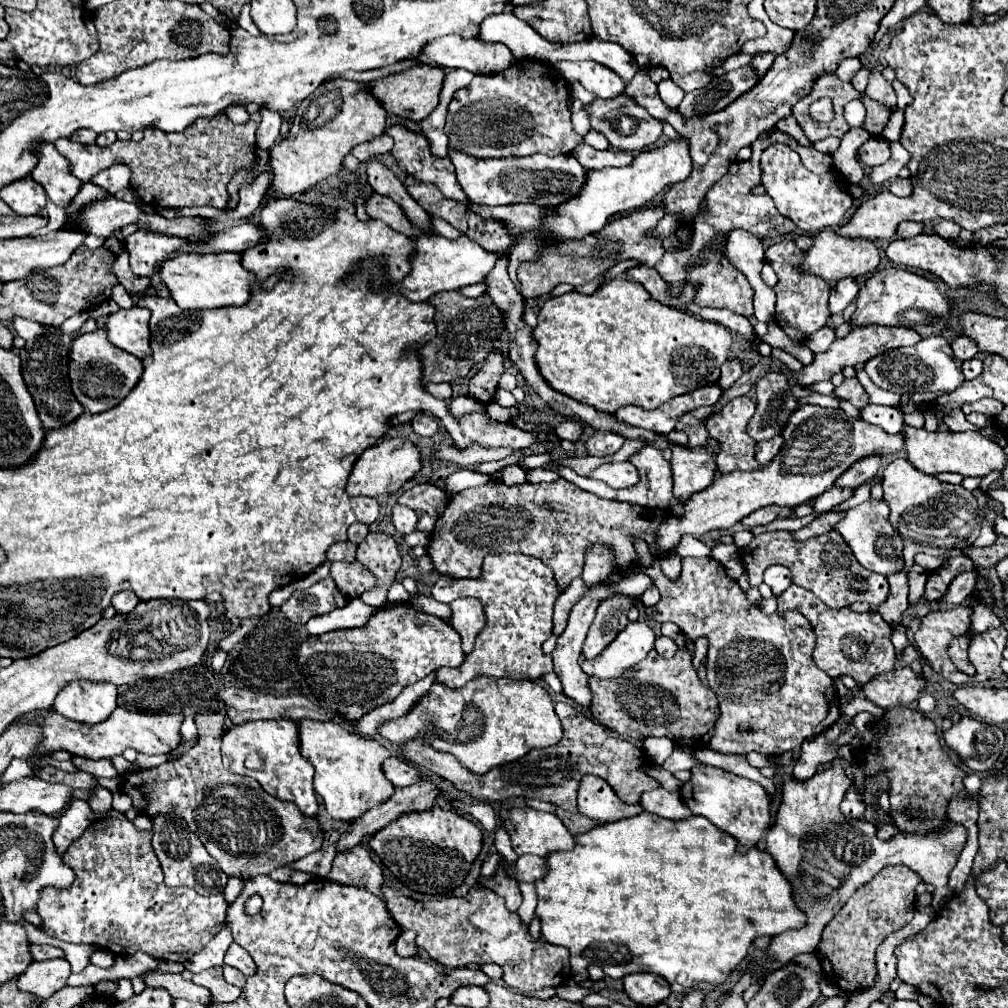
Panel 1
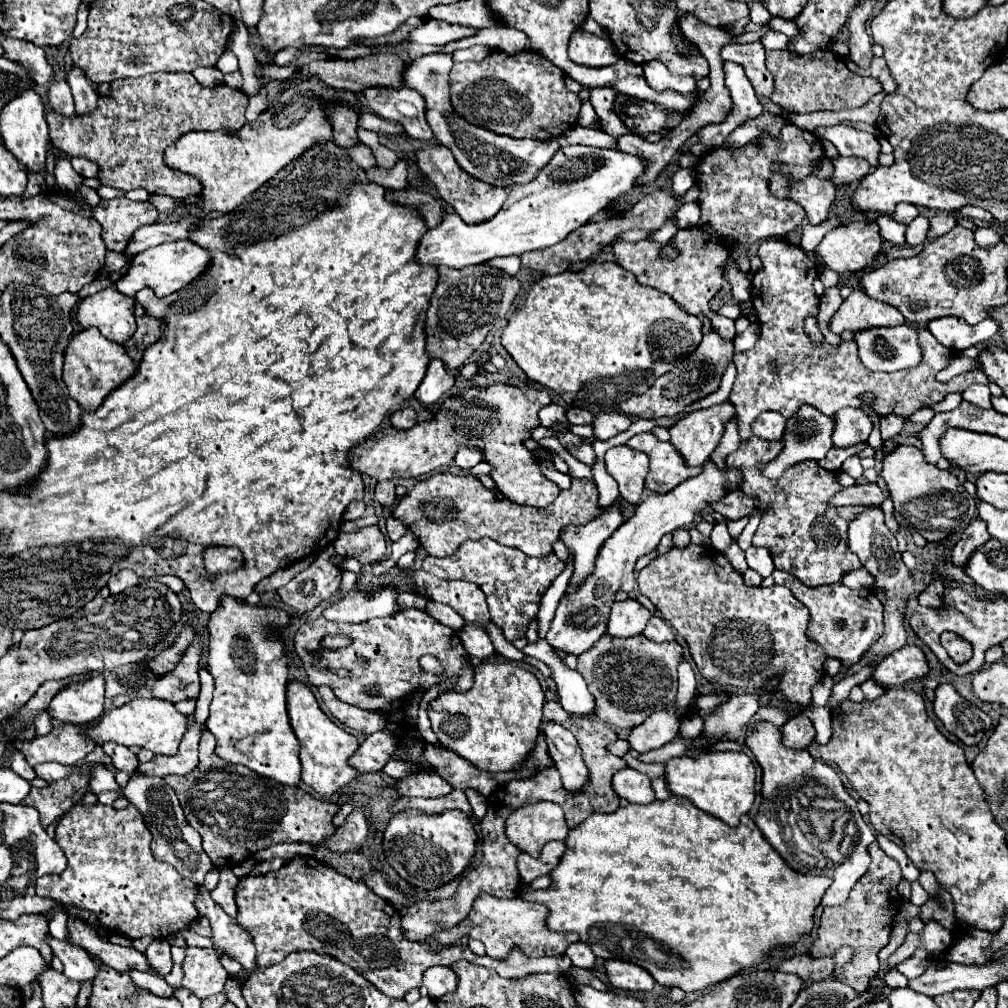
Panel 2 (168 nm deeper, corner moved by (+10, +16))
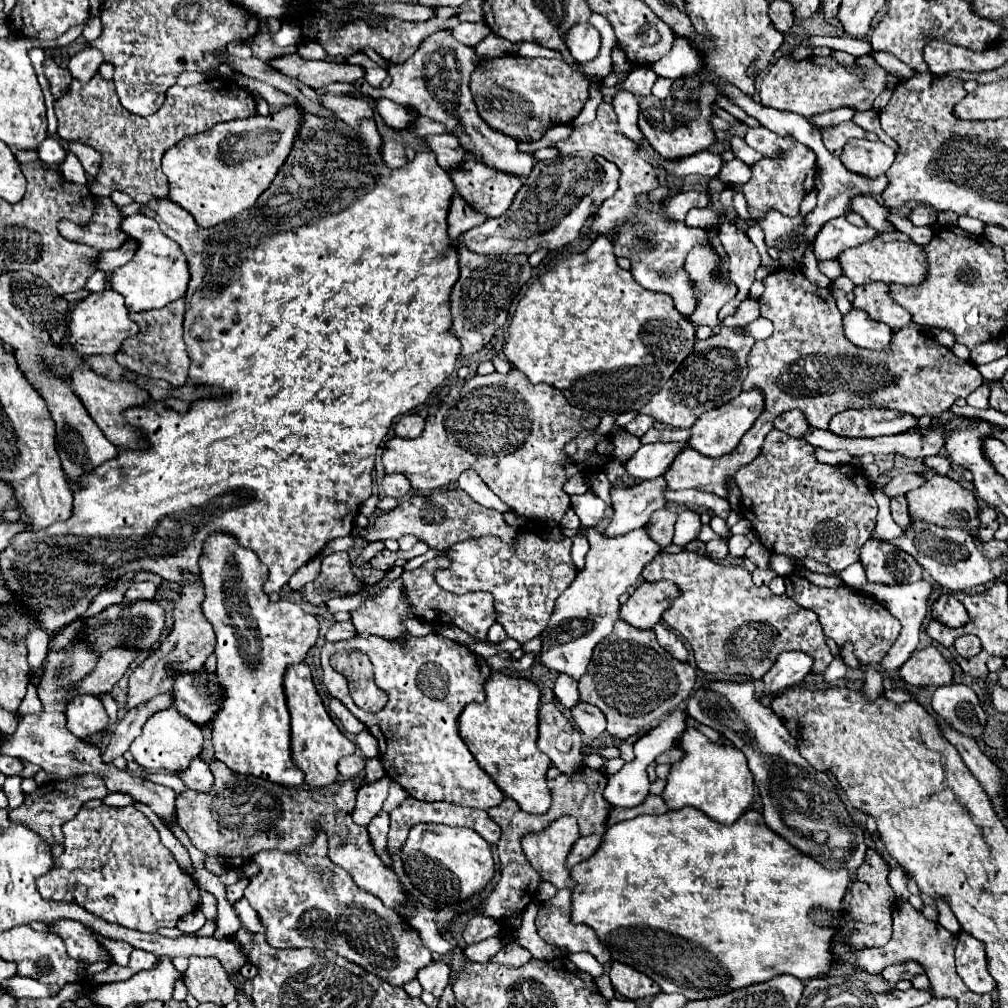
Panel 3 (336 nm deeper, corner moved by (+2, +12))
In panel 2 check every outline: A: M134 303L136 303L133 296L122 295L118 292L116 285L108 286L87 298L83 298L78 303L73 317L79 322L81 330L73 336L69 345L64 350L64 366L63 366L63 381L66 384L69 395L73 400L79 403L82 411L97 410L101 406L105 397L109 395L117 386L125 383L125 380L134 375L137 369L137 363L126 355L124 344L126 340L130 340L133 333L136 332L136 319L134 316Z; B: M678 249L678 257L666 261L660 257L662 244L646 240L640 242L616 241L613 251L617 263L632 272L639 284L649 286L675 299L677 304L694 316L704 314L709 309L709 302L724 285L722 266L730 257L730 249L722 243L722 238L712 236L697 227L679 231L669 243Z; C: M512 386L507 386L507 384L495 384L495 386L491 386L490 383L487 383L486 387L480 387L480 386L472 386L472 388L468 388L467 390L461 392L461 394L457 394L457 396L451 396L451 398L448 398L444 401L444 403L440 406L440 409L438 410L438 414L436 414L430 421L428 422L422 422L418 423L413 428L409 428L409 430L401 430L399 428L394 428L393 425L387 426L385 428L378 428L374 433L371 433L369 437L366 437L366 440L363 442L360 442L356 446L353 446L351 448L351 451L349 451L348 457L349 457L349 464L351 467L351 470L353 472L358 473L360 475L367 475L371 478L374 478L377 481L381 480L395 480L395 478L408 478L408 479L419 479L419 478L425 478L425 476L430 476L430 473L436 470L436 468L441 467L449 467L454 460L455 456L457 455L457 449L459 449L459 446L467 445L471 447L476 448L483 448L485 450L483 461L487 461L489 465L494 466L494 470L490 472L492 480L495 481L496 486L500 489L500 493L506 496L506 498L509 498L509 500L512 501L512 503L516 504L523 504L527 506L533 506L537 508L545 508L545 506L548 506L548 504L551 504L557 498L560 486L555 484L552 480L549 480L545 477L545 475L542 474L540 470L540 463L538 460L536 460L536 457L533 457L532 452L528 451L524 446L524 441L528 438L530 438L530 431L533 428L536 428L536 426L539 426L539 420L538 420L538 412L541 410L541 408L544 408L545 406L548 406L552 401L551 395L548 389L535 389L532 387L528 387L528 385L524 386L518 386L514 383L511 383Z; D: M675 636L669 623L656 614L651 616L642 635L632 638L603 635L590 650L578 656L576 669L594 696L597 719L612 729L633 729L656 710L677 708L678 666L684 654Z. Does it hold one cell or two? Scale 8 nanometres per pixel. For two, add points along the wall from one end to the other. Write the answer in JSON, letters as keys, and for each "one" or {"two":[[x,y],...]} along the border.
{"A":{"two":[[82,329],[93,326],[105,338],[123,345]]},"B":"one","C":"one","D":{"two":[[642,635],[644,634],[649,639],[658,642],[673,639]]}}

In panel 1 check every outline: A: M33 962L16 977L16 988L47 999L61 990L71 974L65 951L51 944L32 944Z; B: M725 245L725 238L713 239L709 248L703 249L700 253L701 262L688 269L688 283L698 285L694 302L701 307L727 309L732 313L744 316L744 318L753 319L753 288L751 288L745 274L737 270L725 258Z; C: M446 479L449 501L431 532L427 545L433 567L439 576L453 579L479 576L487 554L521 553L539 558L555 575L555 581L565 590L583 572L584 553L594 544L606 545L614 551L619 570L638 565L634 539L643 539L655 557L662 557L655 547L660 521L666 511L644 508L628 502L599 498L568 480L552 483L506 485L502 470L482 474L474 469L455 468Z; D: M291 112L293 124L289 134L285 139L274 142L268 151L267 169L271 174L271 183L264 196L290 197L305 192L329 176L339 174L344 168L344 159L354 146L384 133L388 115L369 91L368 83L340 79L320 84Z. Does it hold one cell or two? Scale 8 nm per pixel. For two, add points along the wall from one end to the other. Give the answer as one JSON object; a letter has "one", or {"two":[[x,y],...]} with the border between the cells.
{"A":{"two":[[65,959],[49,958],[33,960]]},"B":"one","C":{"two":[[502,483],[482,483],[474,487],[462,489],[457,493]]},"D":"one"}

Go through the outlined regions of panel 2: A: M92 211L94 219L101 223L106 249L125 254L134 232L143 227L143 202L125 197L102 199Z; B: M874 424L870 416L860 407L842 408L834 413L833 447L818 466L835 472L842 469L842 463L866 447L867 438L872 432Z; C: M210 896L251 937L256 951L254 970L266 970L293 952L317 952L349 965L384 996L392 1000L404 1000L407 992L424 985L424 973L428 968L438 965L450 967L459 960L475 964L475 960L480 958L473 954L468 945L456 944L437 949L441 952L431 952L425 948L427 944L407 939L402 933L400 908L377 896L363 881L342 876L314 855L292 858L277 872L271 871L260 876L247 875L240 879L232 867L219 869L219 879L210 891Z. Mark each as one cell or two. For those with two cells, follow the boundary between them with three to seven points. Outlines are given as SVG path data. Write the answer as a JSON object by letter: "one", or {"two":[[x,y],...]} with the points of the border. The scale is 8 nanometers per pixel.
{"A":"one","B":{"two":[[865,444],[859,443],[848,447],[836,447],[833,445]]},"C":{"two":[[240,879],[236,883],[234,890],[234,902],[236,905],[234,916]]}}

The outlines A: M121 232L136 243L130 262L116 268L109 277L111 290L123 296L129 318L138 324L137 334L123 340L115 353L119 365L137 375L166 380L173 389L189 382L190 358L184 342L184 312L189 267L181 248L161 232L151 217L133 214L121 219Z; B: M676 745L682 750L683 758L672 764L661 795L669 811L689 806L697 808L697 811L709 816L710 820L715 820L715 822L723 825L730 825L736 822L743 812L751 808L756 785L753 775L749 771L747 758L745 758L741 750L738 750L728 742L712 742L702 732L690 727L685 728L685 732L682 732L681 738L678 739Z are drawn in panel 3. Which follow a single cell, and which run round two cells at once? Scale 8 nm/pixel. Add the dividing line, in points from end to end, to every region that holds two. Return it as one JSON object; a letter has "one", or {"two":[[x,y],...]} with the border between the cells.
{"A":{"two":[[183,297],[174,299],[162,307],[130,312]]},"B":"one"}

